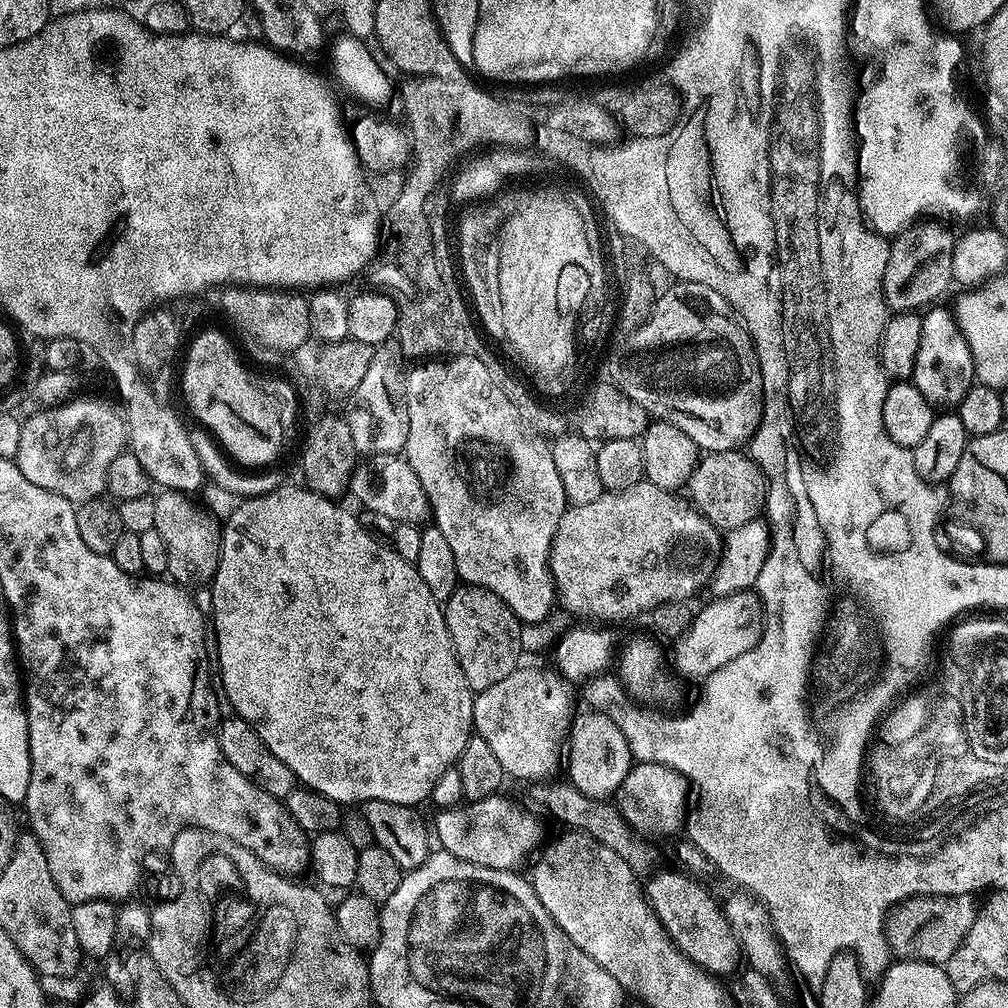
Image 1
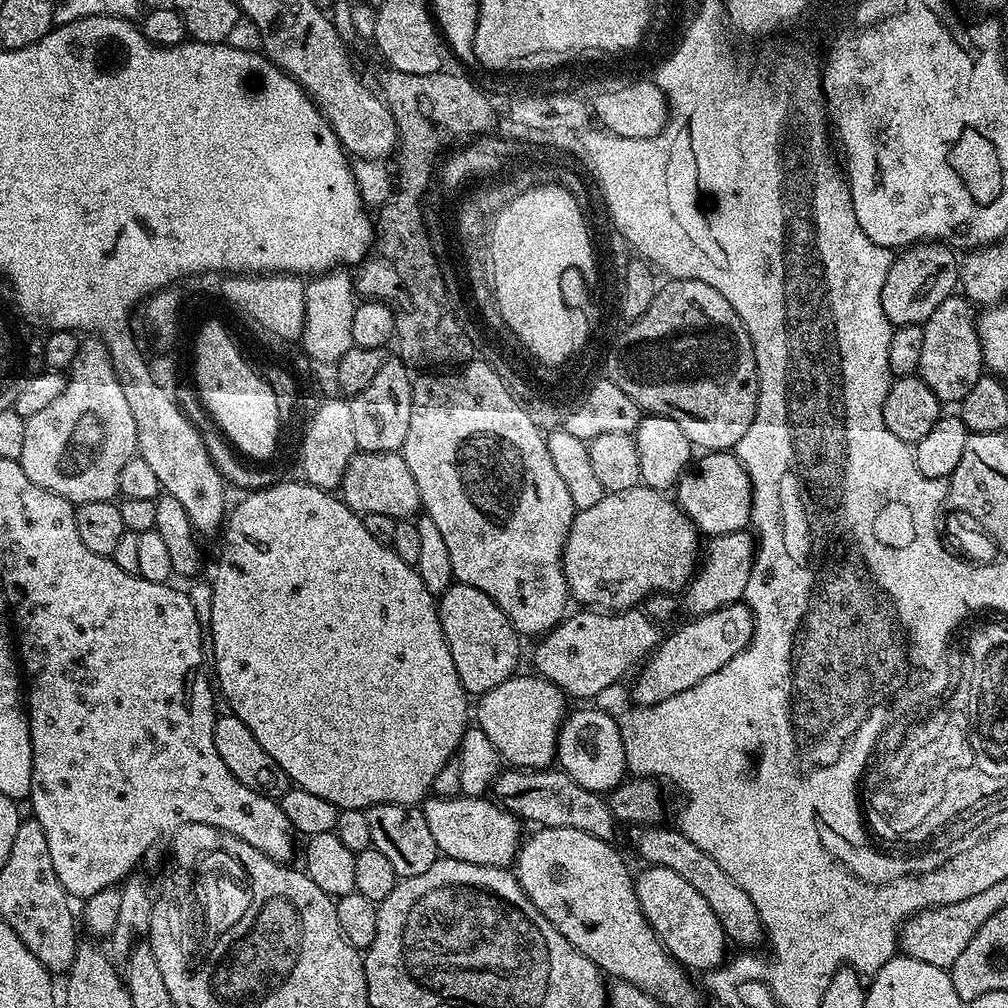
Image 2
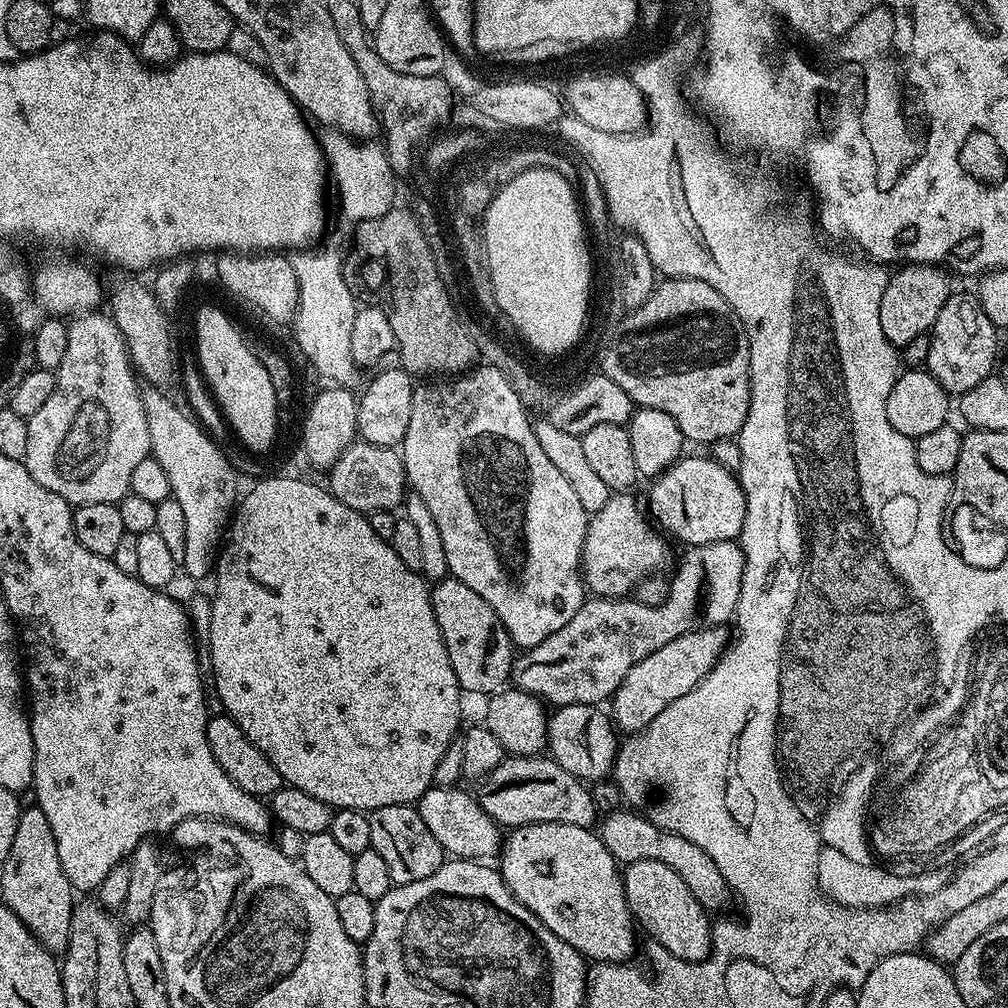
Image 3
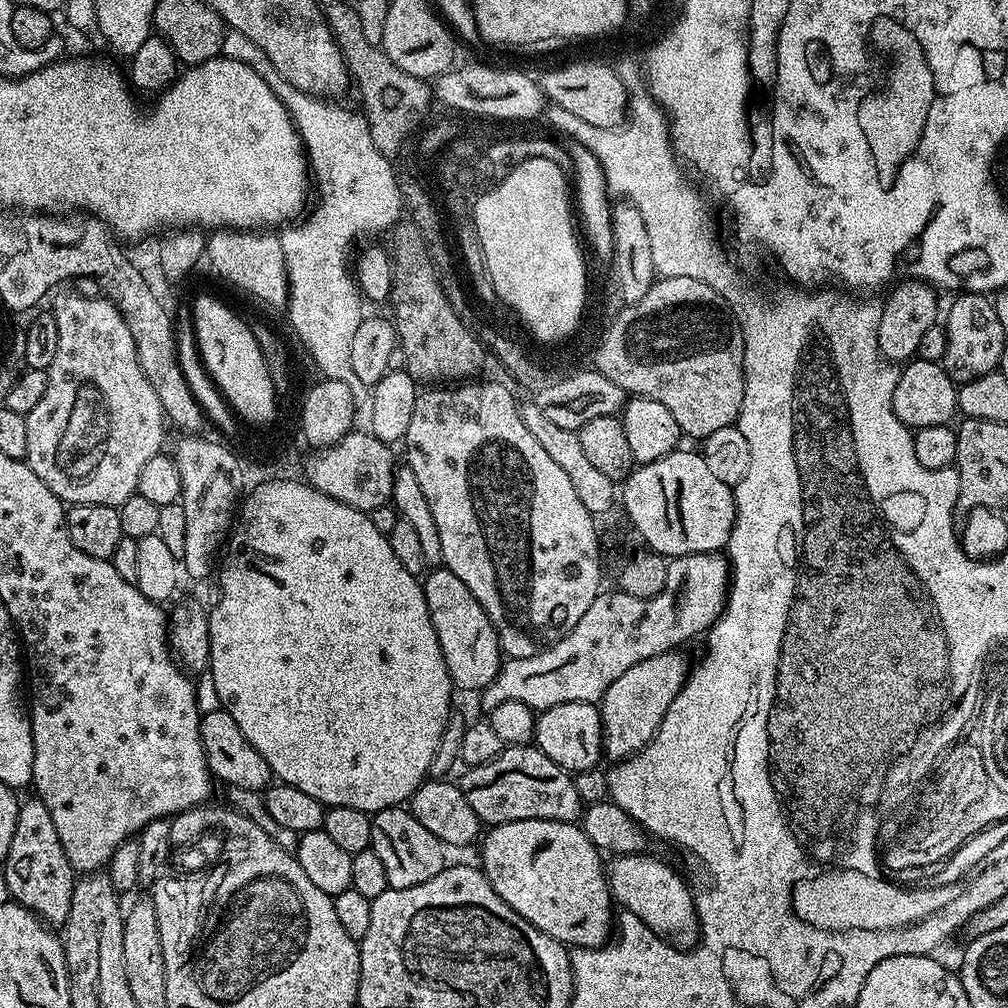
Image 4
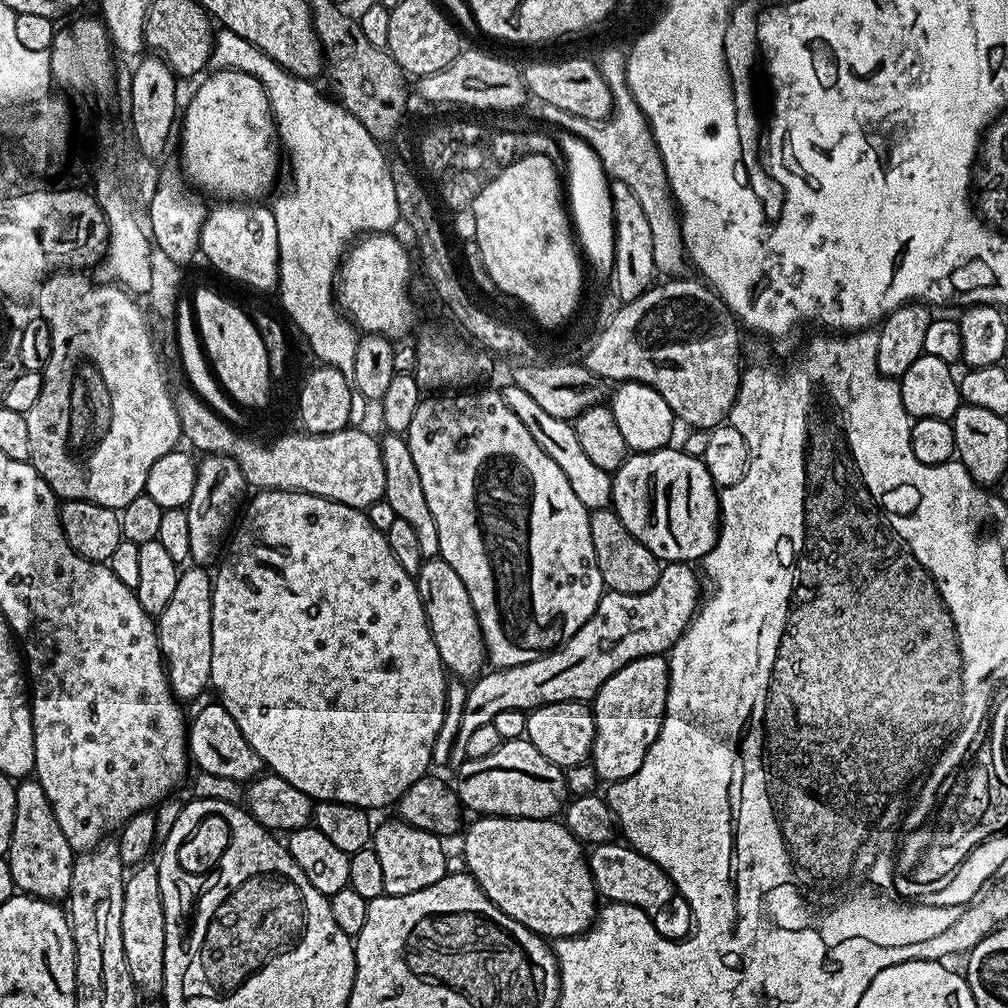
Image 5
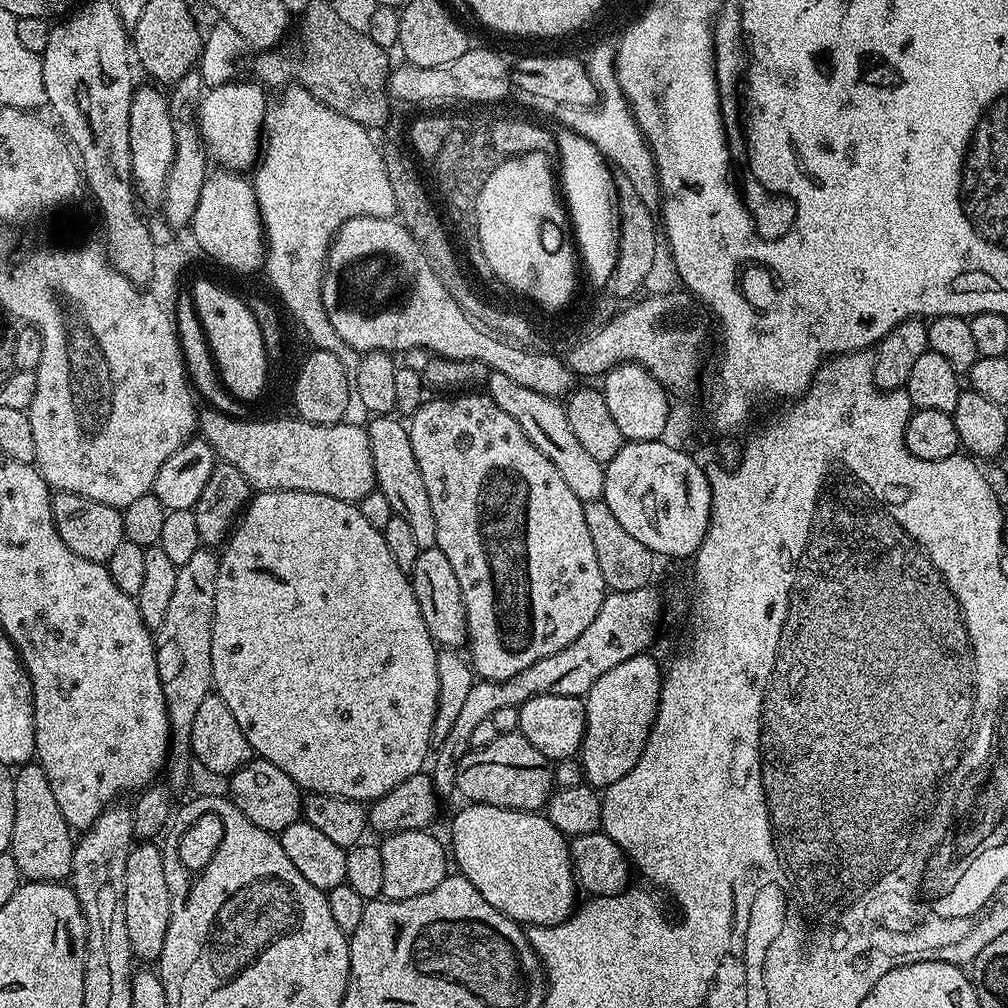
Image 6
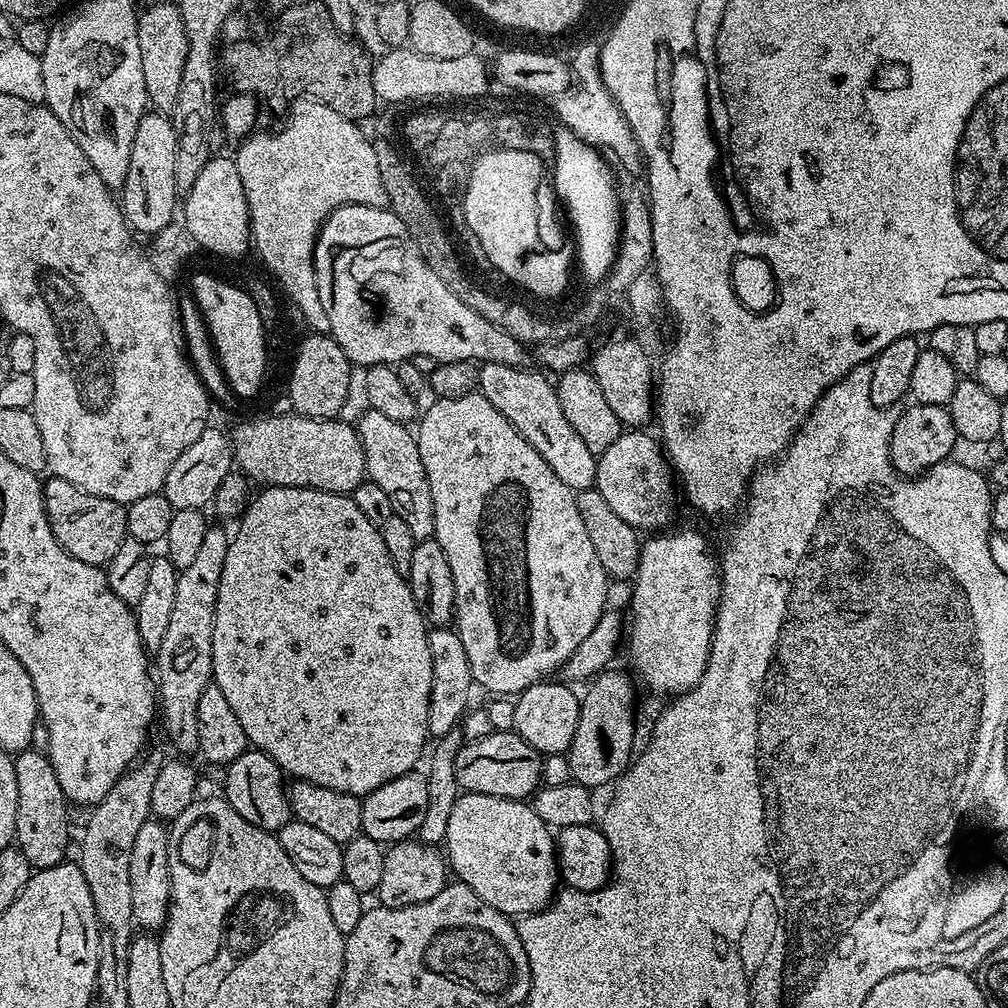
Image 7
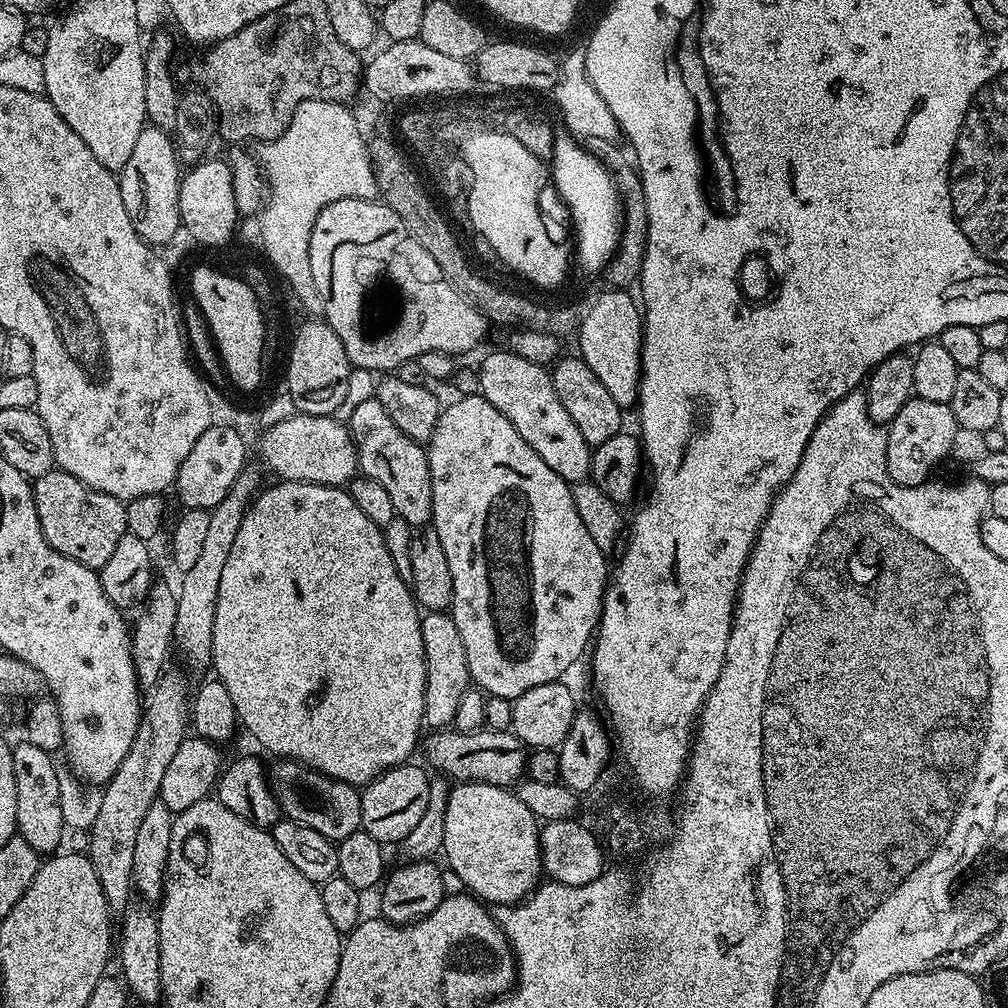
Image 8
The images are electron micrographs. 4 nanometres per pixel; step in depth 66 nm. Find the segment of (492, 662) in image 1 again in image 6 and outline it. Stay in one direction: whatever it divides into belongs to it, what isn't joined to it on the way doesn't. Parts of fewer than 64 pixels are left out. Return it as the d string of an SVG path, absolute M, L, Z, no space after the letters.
M437 547L422 548L410 579L414 598L418 598L418 610L422 610L422 619L426 622L426 630L430 630L432 641L440 648L463 649L468 643L466 606L462 602L462 586L458 586L458 577L454 575L446 554Z

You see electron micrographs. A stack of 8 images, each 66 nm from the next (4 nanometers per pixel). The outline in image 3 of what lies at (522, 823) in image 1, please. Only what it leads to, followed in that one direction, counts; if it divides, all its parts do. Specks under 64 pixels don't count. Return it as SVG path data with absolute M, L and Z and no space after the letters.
M459 787L428 788L418 801L420 816L449 857L487 861L487 856L495 857L501 851L501 829L488 817L486 810L482 810L479 799L473 793L471 796L468 792L460 791Z

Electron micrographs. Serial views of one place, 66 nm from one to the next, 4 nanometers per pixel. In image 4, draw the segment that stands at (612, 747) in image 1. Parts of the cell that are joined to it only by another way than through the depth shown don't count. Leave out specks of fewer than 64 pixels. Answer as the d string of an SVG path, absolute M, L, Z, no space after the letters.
M562 702L558 706L543 709L536 716L534 744L542 754L546 754L546 758L550 758L550 762L554 762L559 768L564 768L569 774L597 767L601 763L599 760L604 756L604 723L600 721L599 707L586 702Z

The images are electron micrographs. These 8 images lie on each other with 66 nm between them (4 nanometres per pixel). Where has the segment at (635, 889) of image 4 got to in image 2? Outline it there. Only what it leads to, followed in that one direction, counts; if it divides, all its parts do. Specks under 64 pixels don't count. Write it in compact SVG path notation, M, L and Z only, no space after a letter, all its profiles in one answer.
M648 866L644 870L641 876L639 873L635 877L638 902L646 914L648 925L656 931L664 947L679 964L693 973L708 974L721 967L725 963L724 951L730 948L730 941L706 898L672 869Z

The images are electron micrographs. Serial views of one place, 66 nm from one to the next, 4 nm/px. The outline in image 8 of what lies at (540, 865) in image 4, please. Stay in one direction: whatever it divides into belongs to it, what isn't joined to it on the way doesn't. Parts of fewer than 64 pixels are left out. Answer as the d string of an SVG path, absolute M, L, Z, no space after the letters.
M477 780L460 782L449 791L448 801L446 802L446 834L444 835L442 856L448 859L447 867L460 879L461 885L463 885L471 895L483 901L485 905L503 906L505 904L518 904L520 901L525 900L531 892L536 891L542 880L542 869L540 866L540 829L541 825L538 823L538 819L534 813L530 812L529 807L522 802L522 799L516 796L512 788L483 784Z

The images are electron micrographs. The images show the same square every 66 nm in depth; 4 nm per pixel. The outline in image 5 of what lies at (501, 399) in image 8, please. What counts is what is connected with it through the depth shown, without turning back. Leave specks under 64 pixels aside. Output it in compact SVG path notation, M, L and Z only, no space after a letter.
M511 382L505 384L505 388L502 388L502 395L506 406L510 406L510 410L514 410L514 414L518 414L518 419L522 422L522 426L526 426L526 430L530 430L534 442L538 442L538 446L542 446L542 450L546 450L547 456L562 469L562 474L566 474L566 482L570 482L574 494L578 497L578 502L582 502L582 506L586 506L589 513L609 507L612 503L613 473L599 468L585 454L582 445L578 442L575 427L569 421L554 418L549 412L542 410L542 406L538 406L538 402L534 402L534 398L530 398L530 394L526 394L526 390L522 390L522 386Z

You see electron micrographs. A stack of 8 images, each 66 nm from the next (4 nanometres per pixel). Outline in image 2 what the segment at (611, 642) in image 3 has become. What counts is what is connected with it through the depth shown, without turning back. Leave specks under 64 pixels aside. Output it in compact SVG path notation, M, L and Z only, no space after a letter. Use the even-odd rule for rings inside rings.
M751 531L731 532L717 536L711 541L712 549L708 552L708 561L699 565L692 581L682 596L682 604L688 608L688 616L695 618L710 614L716 608L725 608L741 599L746 590L746 582L752 573L752 564L756 561L757 541ZM607 610L576 611L580 612L574 613L575 611L573 611L571 615L561 620L539 641L541 644L536 648L535 671L544 679L557 684L565 697L577 696L580 702L588 702L595 698L606 686L616 684L619 681L619 676L626 675L628 667L638 658L642 657L641 659L643 659L648 653L651 653L662 639L662 628L661 625L654 624L652 619L640 610L625 610L622 612L609 612Z

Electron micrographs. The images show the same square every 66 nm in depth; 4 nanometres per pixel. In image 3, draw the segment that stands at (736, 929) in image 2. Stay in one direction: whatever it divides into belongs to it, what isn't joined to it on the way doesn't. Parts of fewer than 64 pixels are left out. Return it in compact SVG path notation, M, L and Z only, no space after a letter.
M628 808L611 809L605 816L607 817L603 817L599 823L598 835L617 863L627 866L638 861L658 861L670 866L682 878L682 882L694 898L698 899L699 904L709 912L715 912L716 909L724 907L728 900L731 901L731 888L710 854L700 846L672 831L654 826L646 816Z

